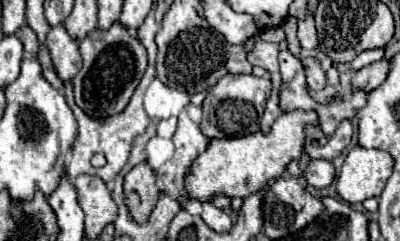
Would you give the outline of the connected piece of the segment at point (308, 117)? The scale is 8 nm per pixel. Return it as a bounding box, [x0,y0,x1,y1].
[184,111,318,201]

